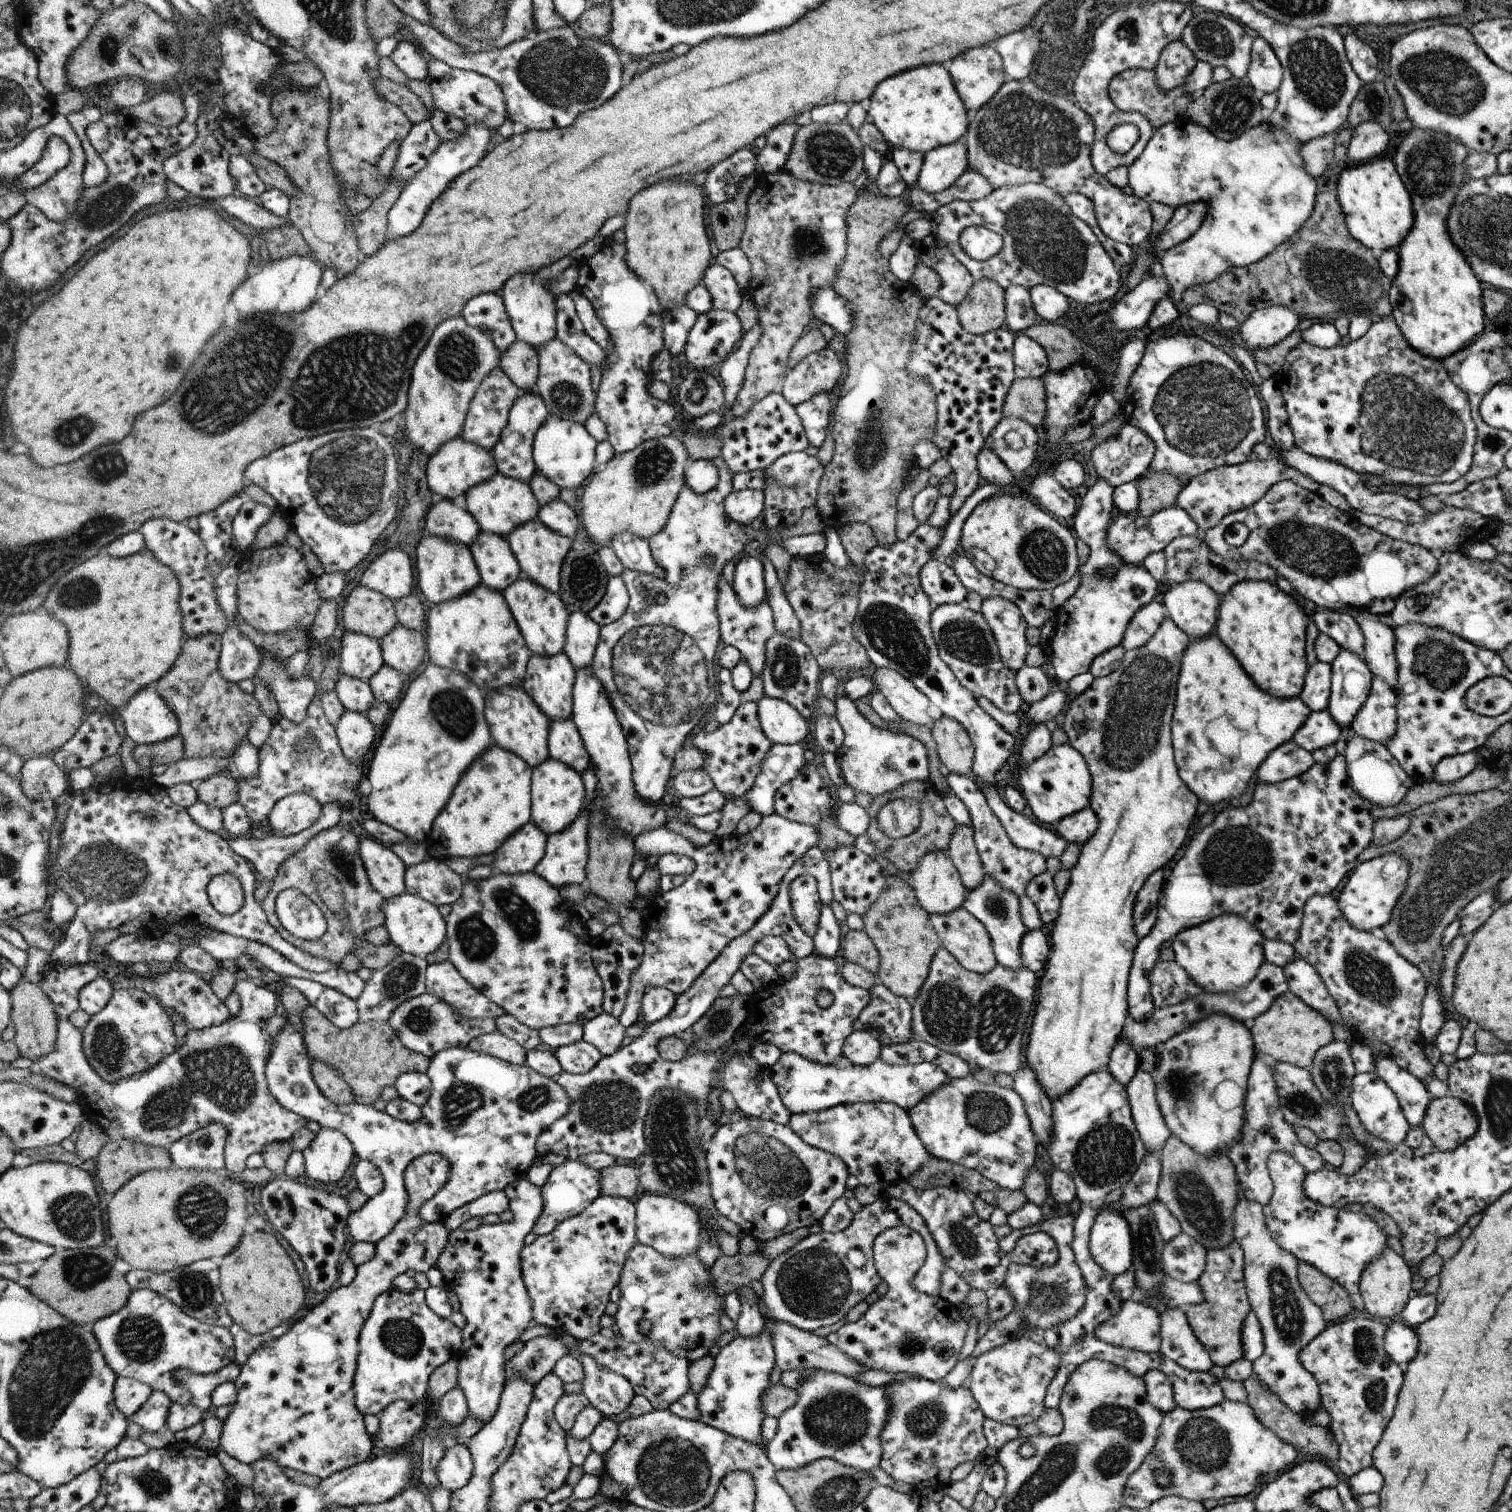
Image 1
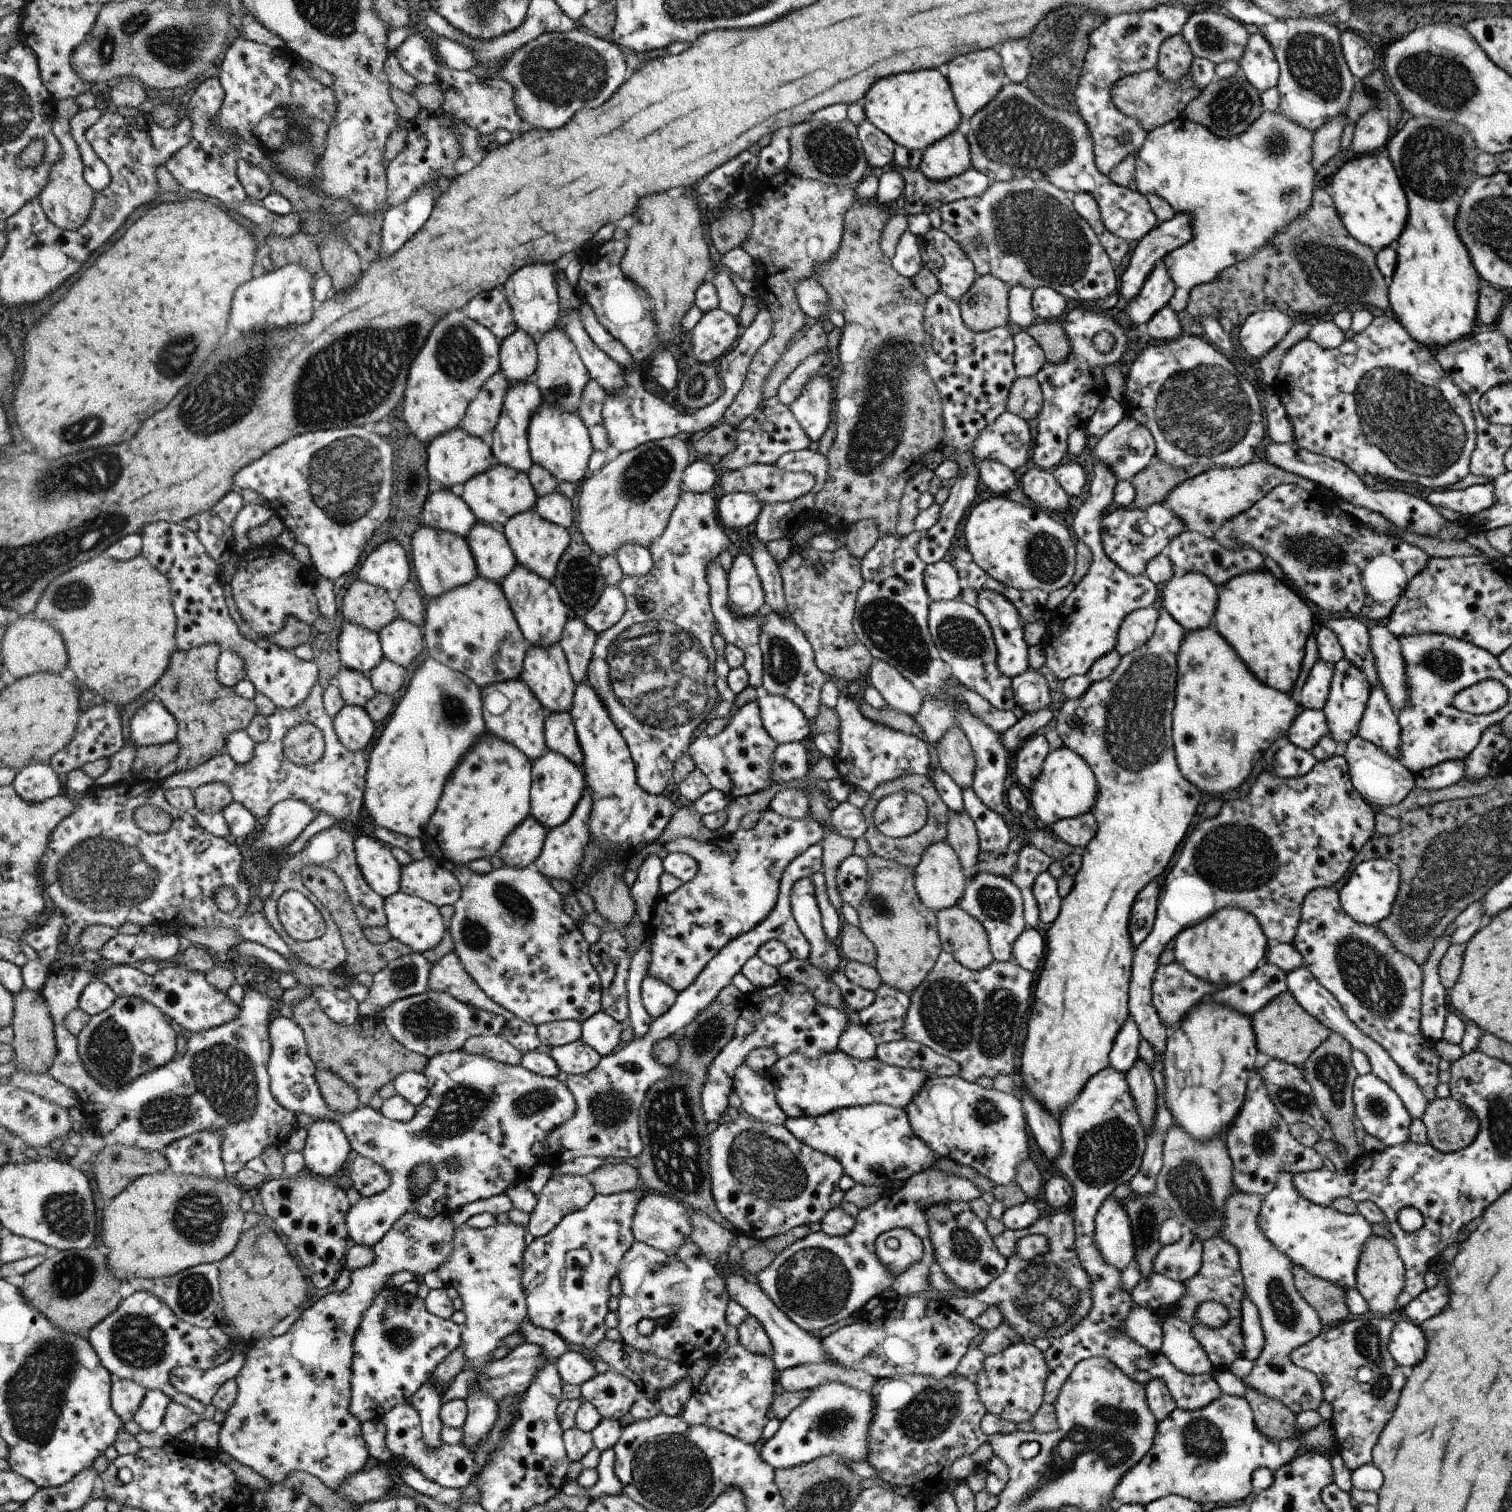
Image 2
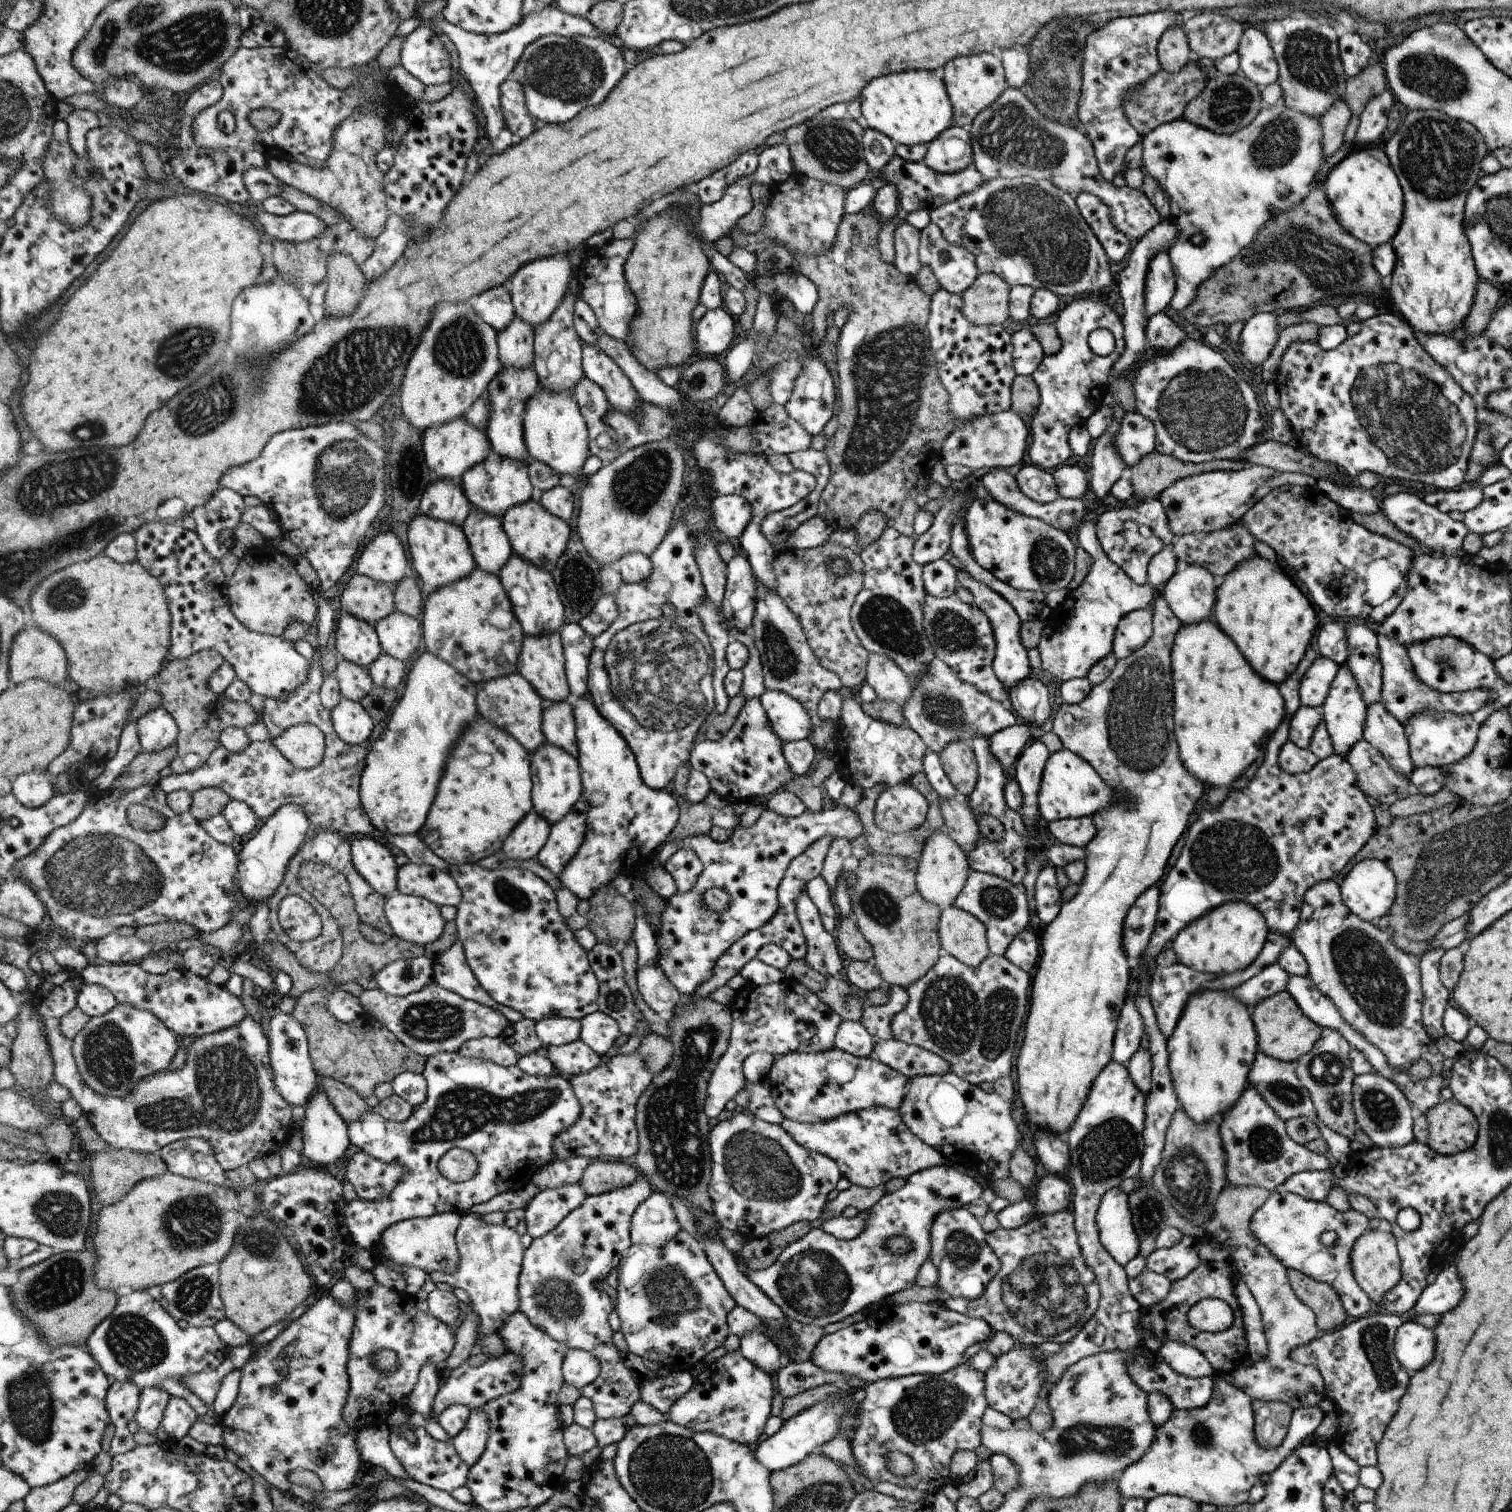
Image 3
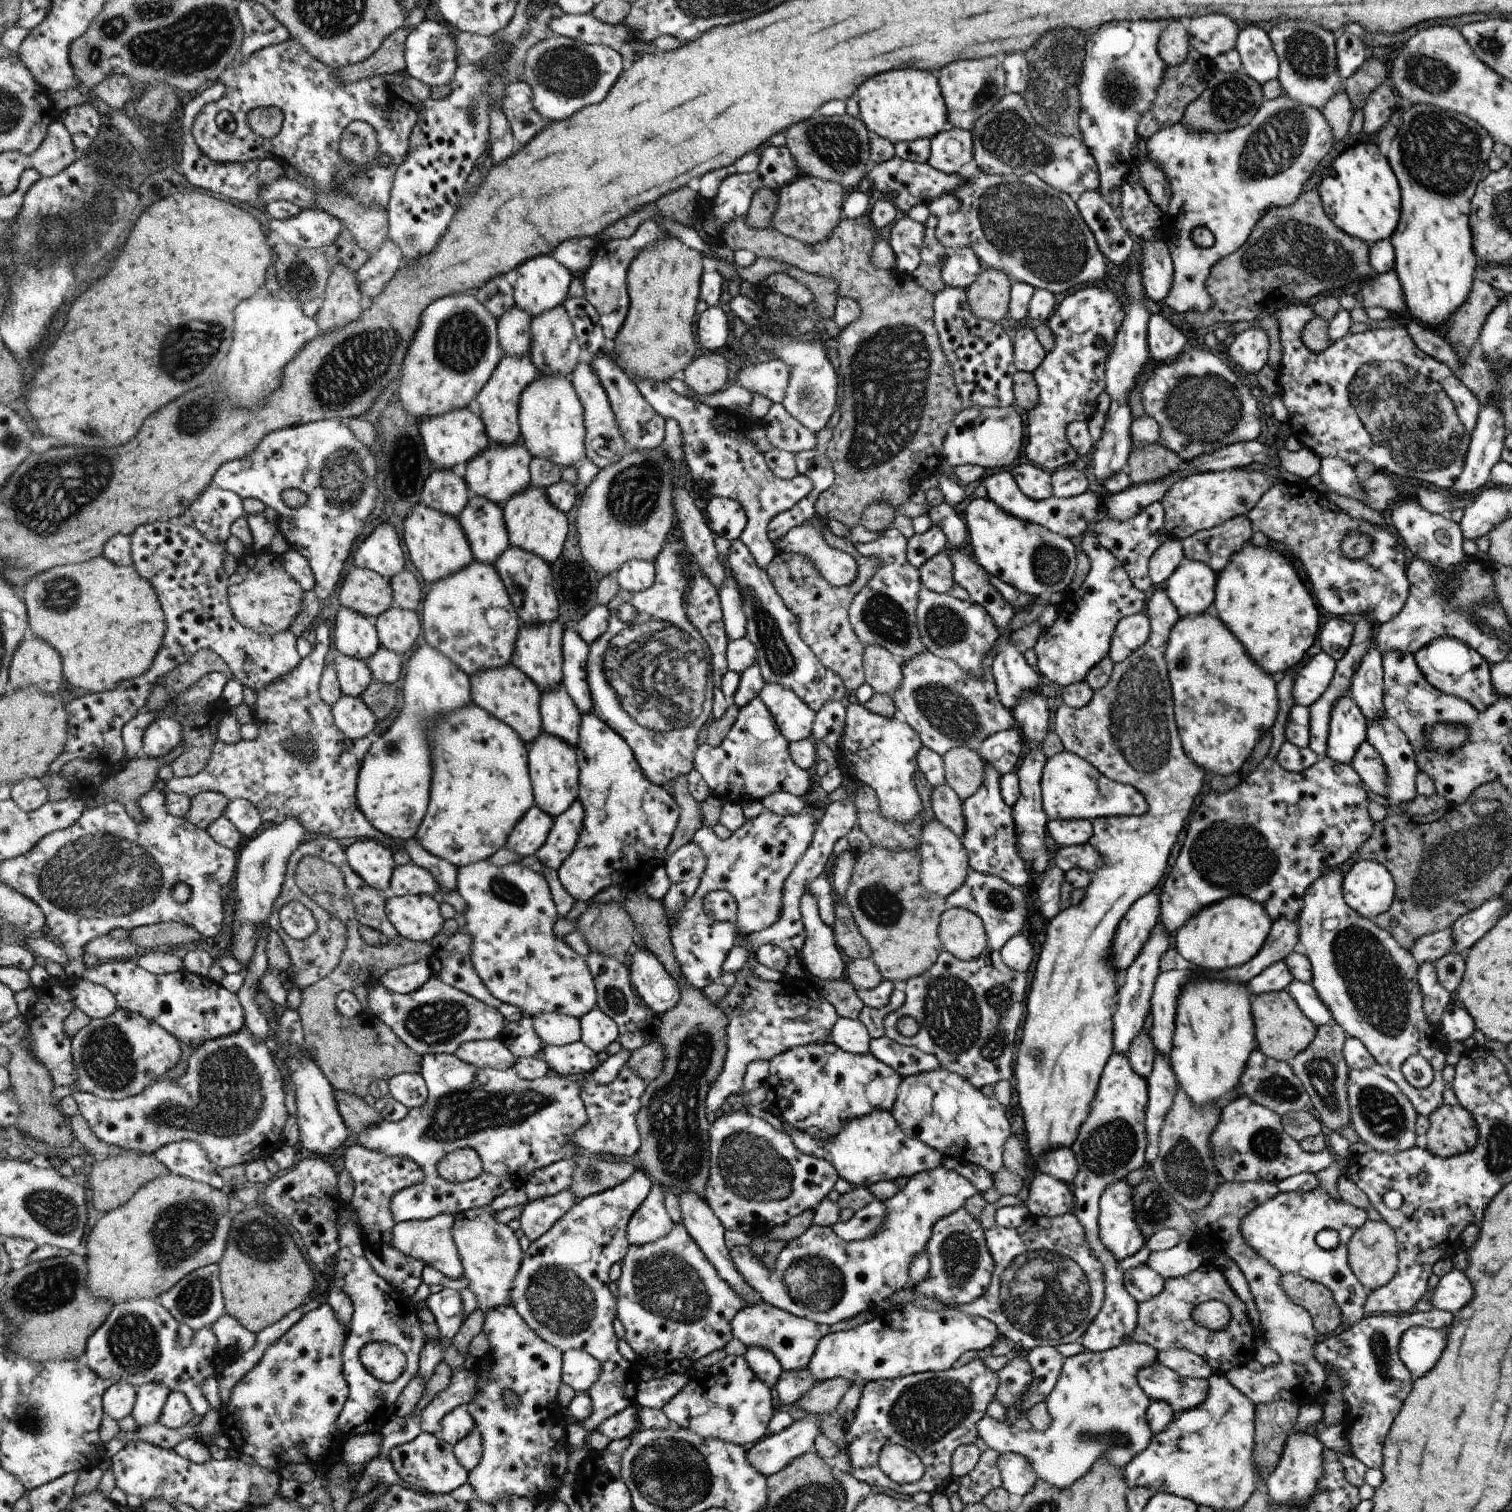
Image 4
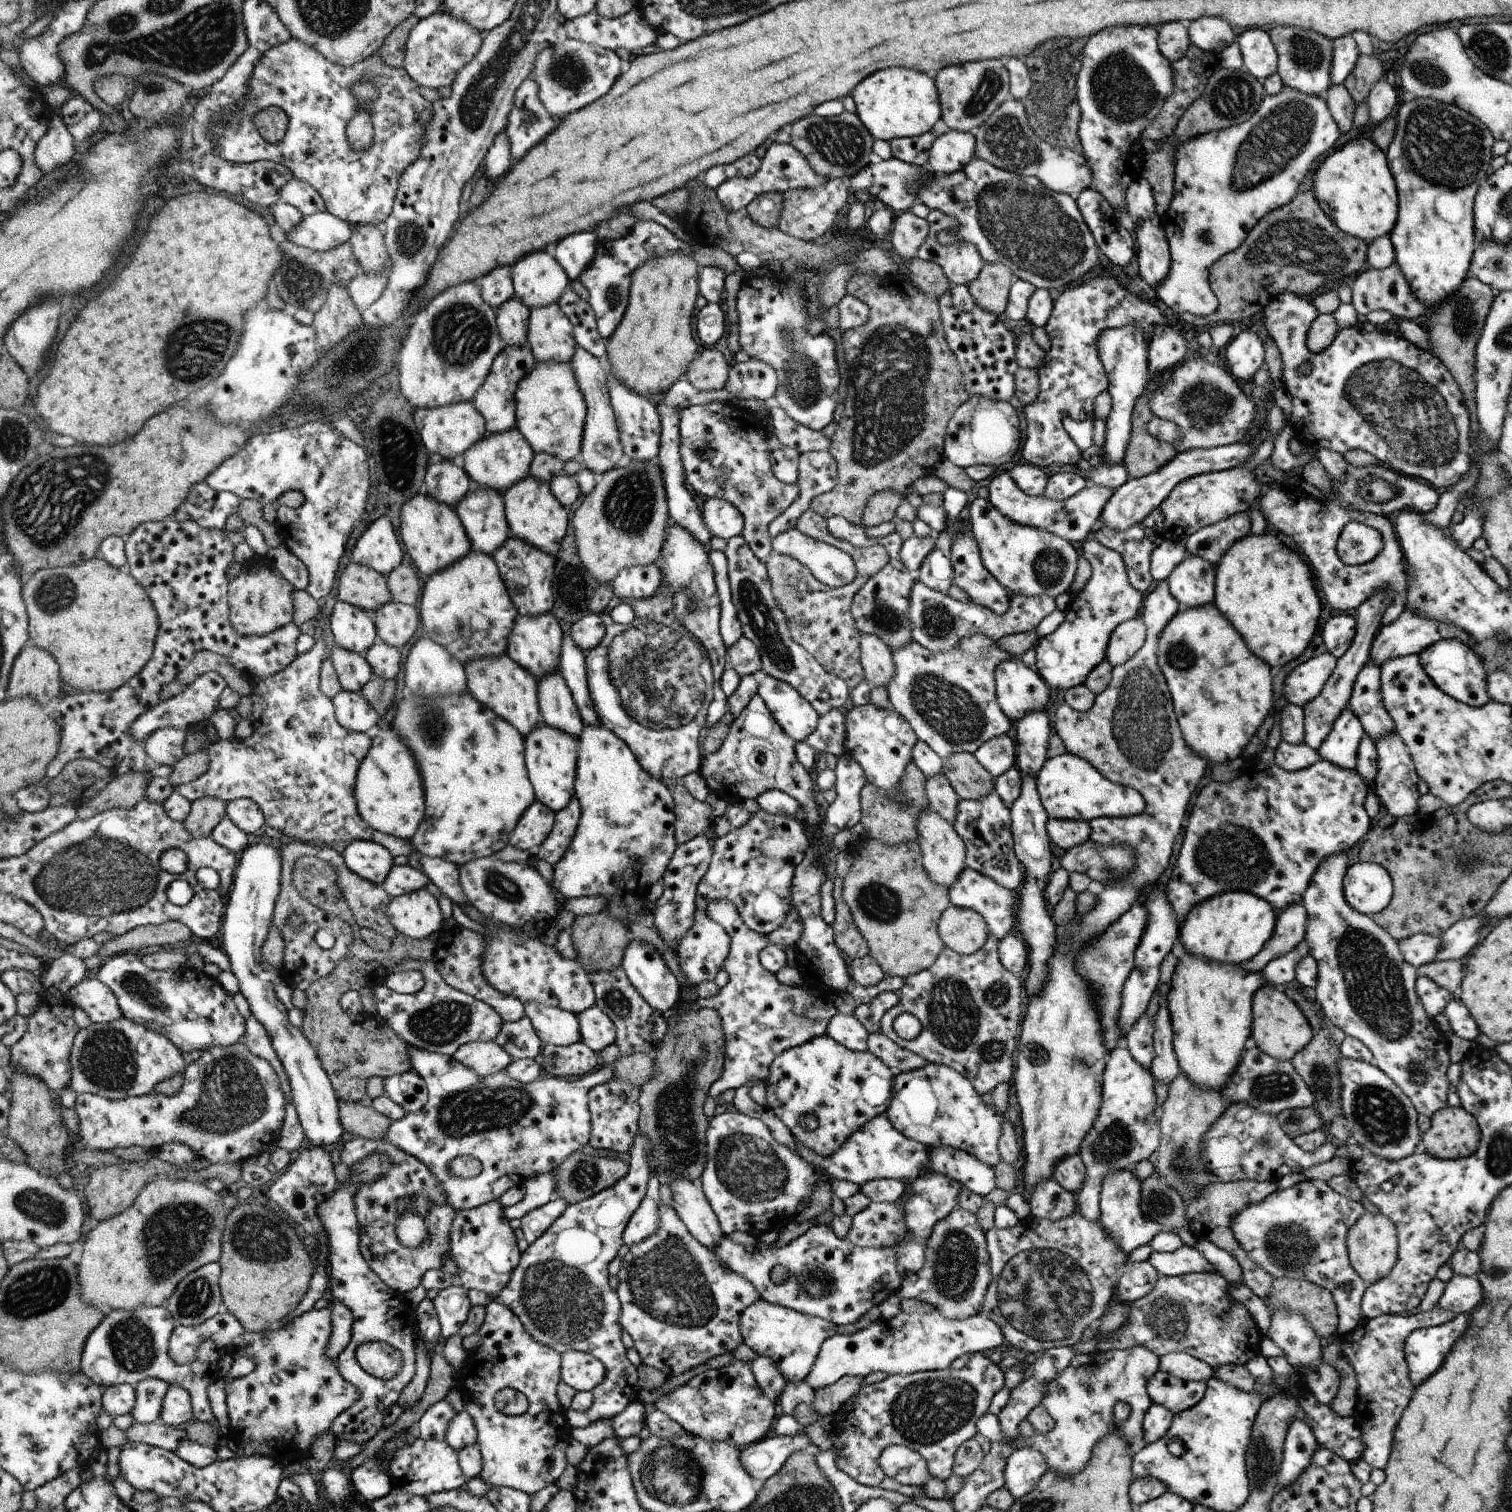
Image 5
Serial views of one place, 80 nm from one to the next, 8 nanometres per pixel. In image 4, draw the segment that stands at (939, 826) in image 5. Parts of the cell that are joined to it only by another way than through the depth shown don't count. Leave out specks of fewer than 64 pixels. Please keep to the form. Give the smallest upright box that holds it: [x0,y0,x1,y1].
[918,819,969,898]

